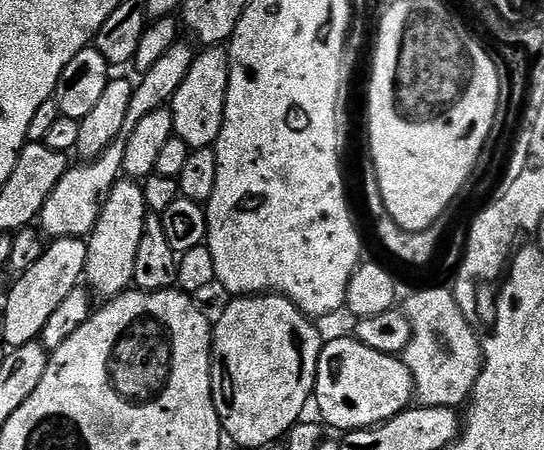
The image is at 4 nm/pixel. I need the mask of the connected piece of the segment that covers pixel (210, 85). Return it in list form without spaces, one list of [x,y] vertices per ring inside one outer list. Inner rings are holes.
[[[206,47],[195,56],[184,83],[168,108],[174,117],[174,136],[191,149],[209,149],[215,144],[224,123],[224,107],[230,78],[230,54],[222,47]]]

